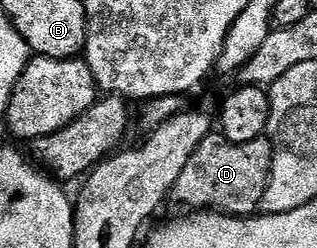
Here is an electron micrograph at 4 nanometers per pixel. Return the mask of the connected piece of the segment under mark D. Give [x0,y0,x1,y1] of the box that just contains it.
[173,132,274,215]

